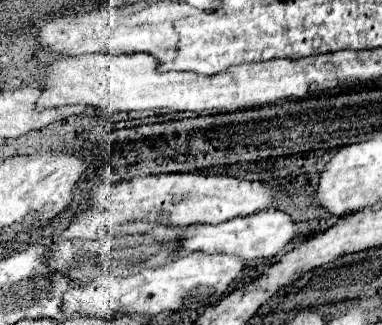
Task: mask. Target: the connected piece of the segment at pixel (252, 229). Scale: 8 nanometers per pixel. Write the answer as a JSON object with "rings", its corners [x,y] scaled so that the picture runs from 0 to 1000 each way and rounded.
{"rings":[[[681,646],[670,658],[623,665],[581,689],[513,689],[482,708],[471,732],[471,769],[550,775],[550,782],[613,782],[623,794],[712,794],[723,788],[775,720],[785,720],[785,683],[764,683],[749,652]]]}

